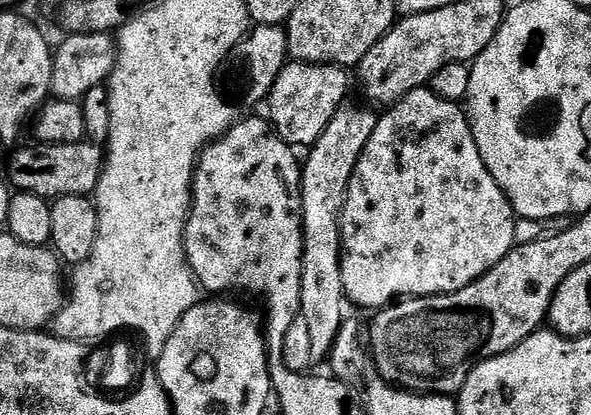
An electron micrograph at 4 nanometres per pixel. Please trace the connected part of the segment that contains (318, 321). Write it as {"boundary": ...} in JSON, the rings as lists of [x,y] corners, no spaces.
{"boundary":[[[344,105],[329,121],[325,133],[306,152],[307,160],[301,163],[301,205],[303,206],[303,264],[301,265],[301,318],[309,325],[309,334],[313,345],[313,360],[326,360],[330,356],[333,345],[337,341],[339,331],[345,322],[343,303],[348,302],[343,288],[341,261],[343,260],[343,202],[349,189],[349,181],[353,177],[353,169],[357,169],[357,161],[361,153],[365,153],[365,145],[369,145],[369,137],[373,137],[373,129],[377,122],[376,112],[366,106],[350,107]]]}

